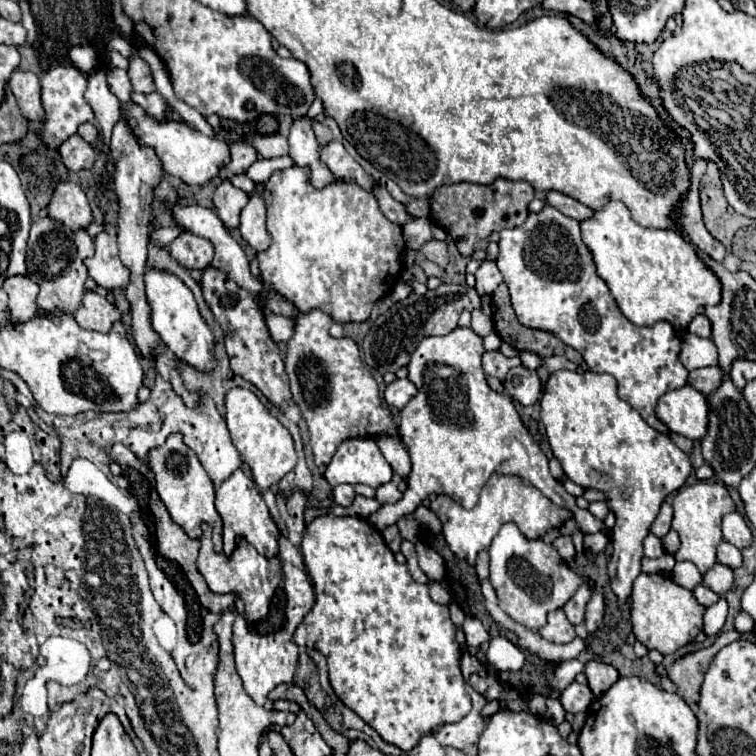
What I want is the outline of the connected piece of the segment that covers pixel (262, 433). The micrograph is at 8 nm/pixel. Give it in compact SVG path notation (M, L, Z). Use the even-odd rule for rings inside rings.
M233 387L225 397L227 407L227 427L231 433L231 441L237 447L243 463L251 469L253 479L259 489L275 487L297 463L293 439L289 431L261 405L257 395L243 387Z

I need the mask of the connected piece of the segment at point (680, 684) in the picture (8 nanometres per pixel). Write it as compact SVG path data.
M729 631L729 633L719 633L717 635L717 641L711 645L711 647L705 647L705 649L699 649L691 655L685 655L681 657L679 661L673 663L673 667L669 669L667 677L671 679L671 683L677 687L677 695L683 697L687 701L687 705L691 709L695 709L697 701L699 701L699 689L701 689L701 683L703 683L703 675L711 663L711 659L715 657L715 653L729 645L731 641L737 641L737 639L743 639L743 633L737 633L737 631Z

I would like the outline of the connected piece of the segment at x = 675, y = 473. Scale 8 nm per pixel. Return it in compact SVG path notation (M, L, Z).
M567 369L551 373L541 395L541 423L547 429L547 441L555 459L561 463L565 475L583 489L595 489L605 493L605 503L617 517L611 535L613 557L609 561L609 579L619 603L627 603L631 597L633 581L641 573L643 539L649 535L649 529L665 497L681 489L685 479L689 477L689 457L671 441L669 435L657 433L657 429L653 429L635 409L631 409L623 399L619 399L617 381L611 375L603 373L573 373Z

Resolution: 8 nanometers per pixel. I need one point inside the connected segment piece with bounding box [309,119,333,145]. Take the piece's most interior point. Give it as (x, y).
(323, 135)

